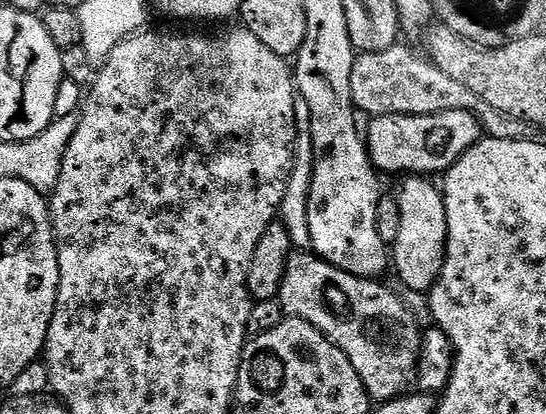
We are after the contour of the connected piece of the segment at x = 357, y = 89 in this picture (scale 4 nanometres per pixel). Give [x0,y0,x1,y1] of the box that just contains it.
[352,43,480,117]

